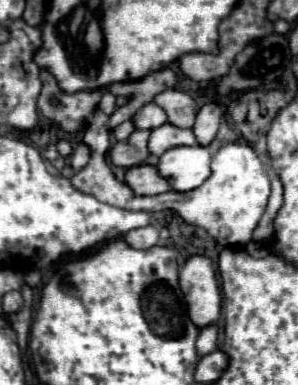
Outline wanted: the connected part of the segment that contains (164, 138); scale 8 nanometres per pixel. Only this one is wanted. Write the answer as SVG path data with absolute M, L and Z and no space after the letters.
M164 123L162 127L156 127L150 133L150 141L148 141L148 151L156 157L160 157L164 151L172 149L172 147L180 147L180 145L194 145L194 133L192 129L178 129L170 123Z

